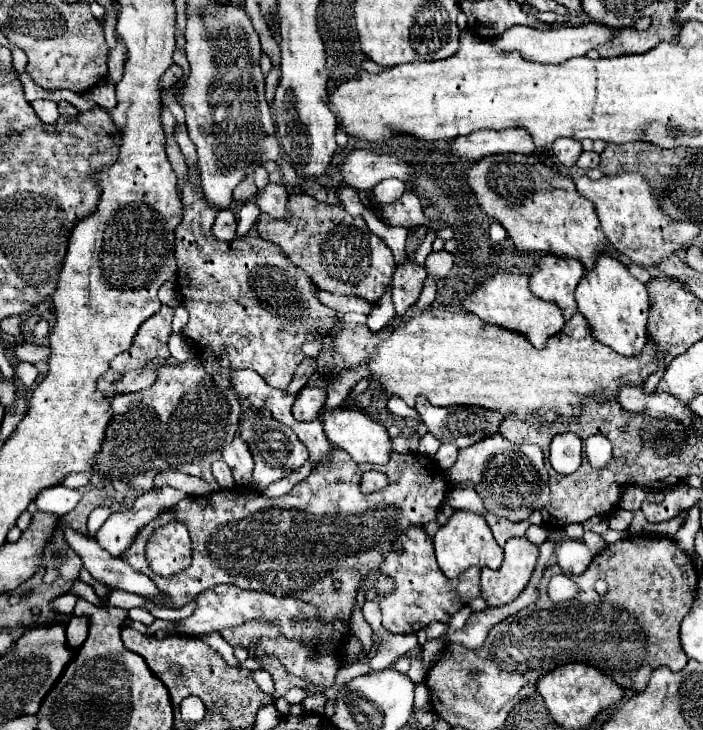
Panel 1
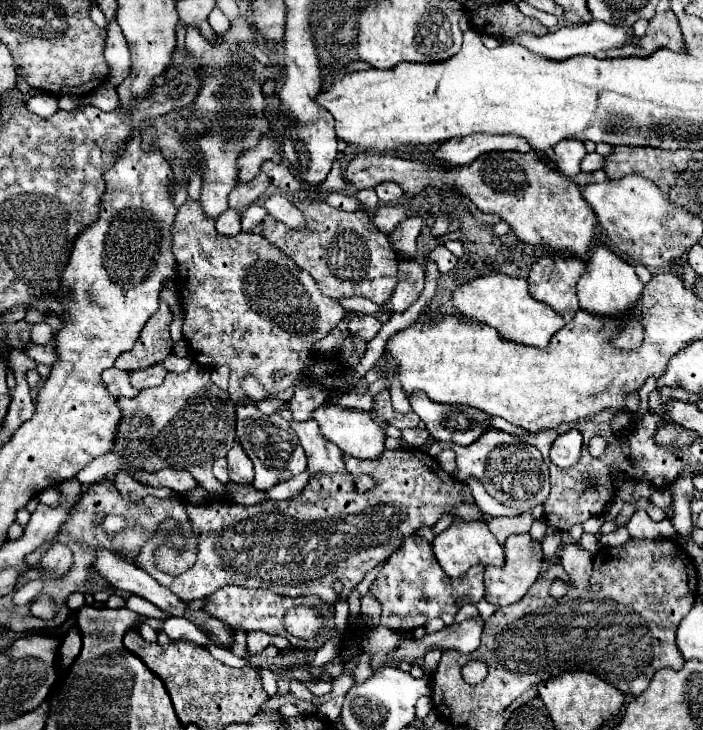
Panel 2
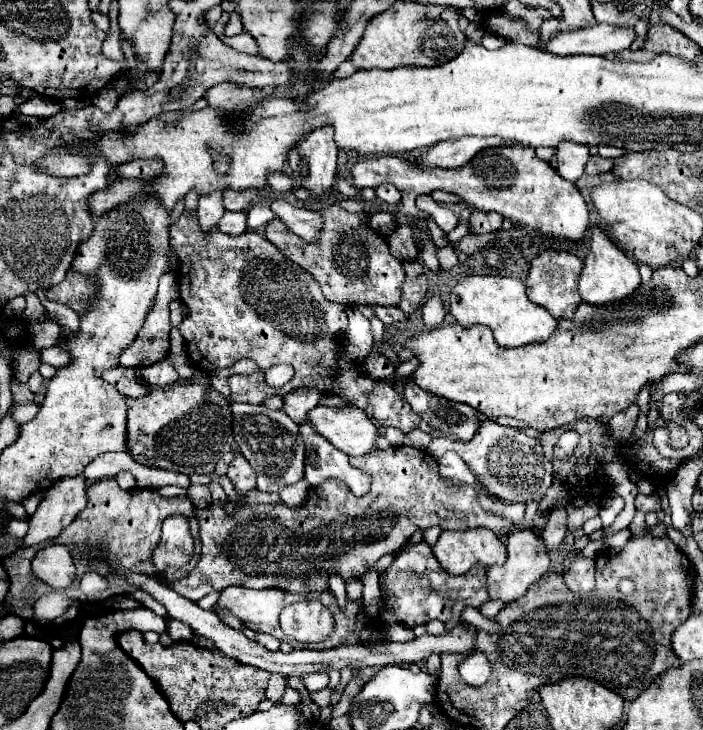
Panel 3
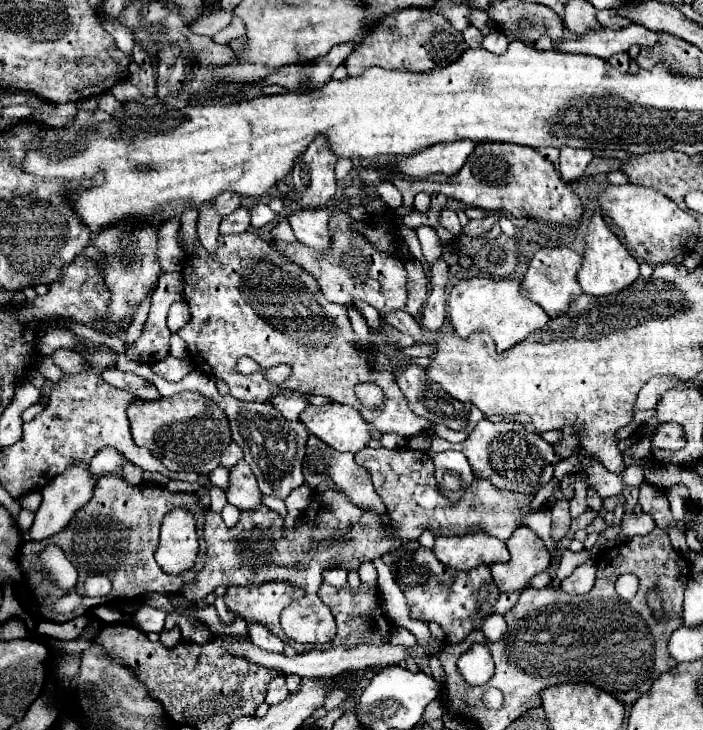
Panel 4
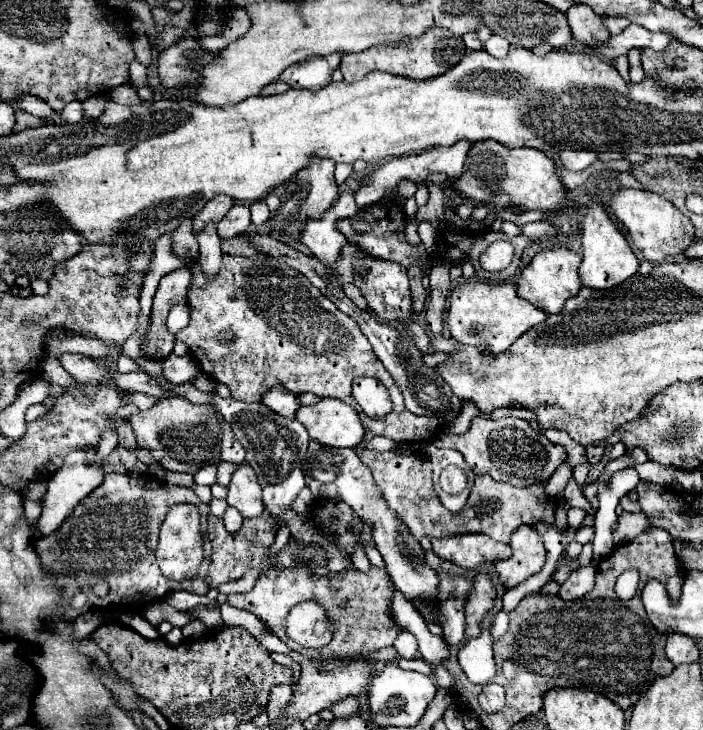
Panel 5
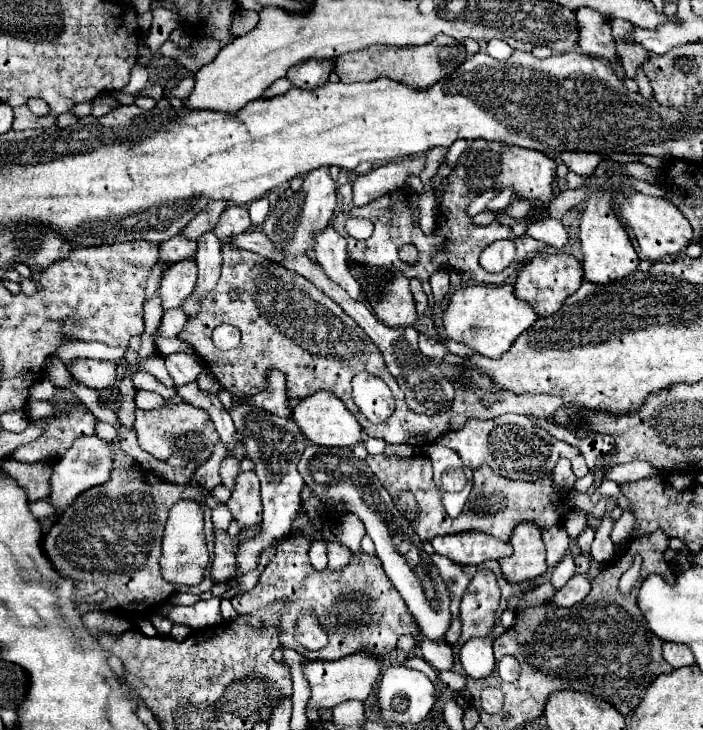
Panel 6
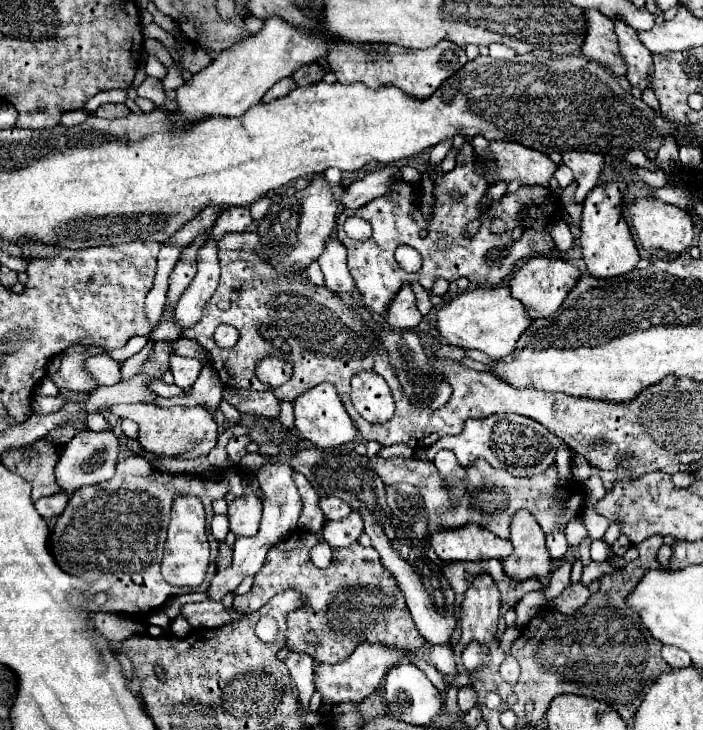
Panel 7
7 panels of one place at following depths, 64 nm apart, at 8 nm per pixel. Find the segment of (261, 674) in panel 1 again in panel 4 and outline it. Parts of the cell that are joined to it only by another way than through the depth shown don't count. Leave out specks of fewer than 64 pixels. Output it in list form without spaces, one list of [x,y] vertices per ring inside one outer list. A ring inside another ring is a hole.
[[[274,678],[268,686],[268,694],[266,694],[266,704],[274,706],[278,702],[282,702],[288,696],[288,688],[286,688],[286,680],[284,678]]]

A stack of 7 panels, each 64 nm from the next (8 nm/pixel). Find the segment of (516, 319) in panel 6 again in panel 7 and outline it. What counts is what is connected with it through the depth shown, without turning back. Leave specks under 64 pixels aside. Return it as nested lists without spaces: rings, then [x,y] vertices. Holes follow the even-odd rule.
[[[508,286],[464,290],[456,298],[446,302],[436,314],[436,328],[448,344],[480,350],[494,360],[508,356],[528,326],[530,318],[526,314],[526,308],[522,306],[522,302],[510,296]]]

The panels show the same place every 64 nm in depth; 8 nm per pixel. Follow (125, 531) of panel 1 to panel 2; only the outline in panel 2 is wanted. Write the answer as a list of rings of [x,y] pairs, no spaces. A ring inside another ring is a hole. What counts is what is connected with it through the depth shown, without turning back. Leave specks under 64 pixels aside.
[[[108,516],[108,518],[104,520],[104,528],[106,528],[106,532],[108,532],[110,538],[114,538],[114,534],[120,532],[124,526],[126,526],[126,522],[124,522],[122,516]]]

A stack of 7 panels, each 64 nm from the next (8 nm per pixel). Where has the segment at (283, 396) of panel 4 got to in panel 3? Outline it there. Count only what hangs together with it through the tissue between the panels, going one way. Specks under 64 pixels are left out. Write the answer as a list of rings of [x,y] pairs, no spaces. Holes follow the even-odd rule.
[[[300,388],[300,390],[292,390],[284,396],[282,402],[282,410],[296,422],[296,424],[304,424],[306,422],[306,414],[308,410],[312,410],[314,406],[318,406],[318,400],[322,398],[322,394],[314,388]]]

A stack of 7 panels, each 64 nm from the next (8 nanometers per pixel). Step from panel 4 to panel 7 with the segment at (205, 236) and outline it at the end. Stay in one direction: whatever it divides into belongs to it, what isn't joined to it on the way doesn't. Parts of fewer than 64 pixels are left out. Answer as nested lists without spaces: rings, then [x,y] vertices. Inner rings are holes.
[[[210,238],[198,254],[198,274],[188,286],[188,292],[180,296],[180,302],[174,308],[174,320],[180,326],[180,336],[186,328],[192,328],[204,310],[206,300],[214,294],[220,278],[220,266],[218,266],[218,248],[216,242]]]

